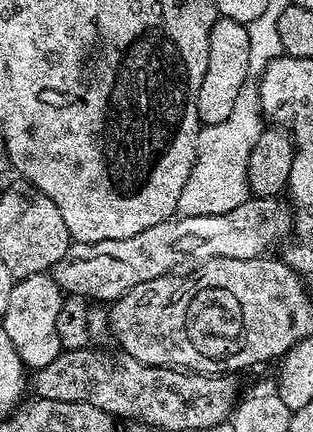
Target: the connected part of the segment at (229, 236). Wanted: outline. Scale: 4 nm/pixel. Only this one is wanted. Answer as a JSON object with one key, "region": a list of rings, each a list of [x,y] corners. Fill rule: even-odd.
{"region":[[[258,196],[244,200],[235,210],[222,216],[181,216],[159,222],[143,234],[126,240],[108,240],[94,244],[70,243],[67,254],[51,269],[53,281],[62,293],[84,296],[93,302],[118,300],[139,282],[176,273],[184,264],[200,266],[216,256],[255,258],[272,253],[272,248],[293,232],[293,214],[288,203],[277,198]]]}

